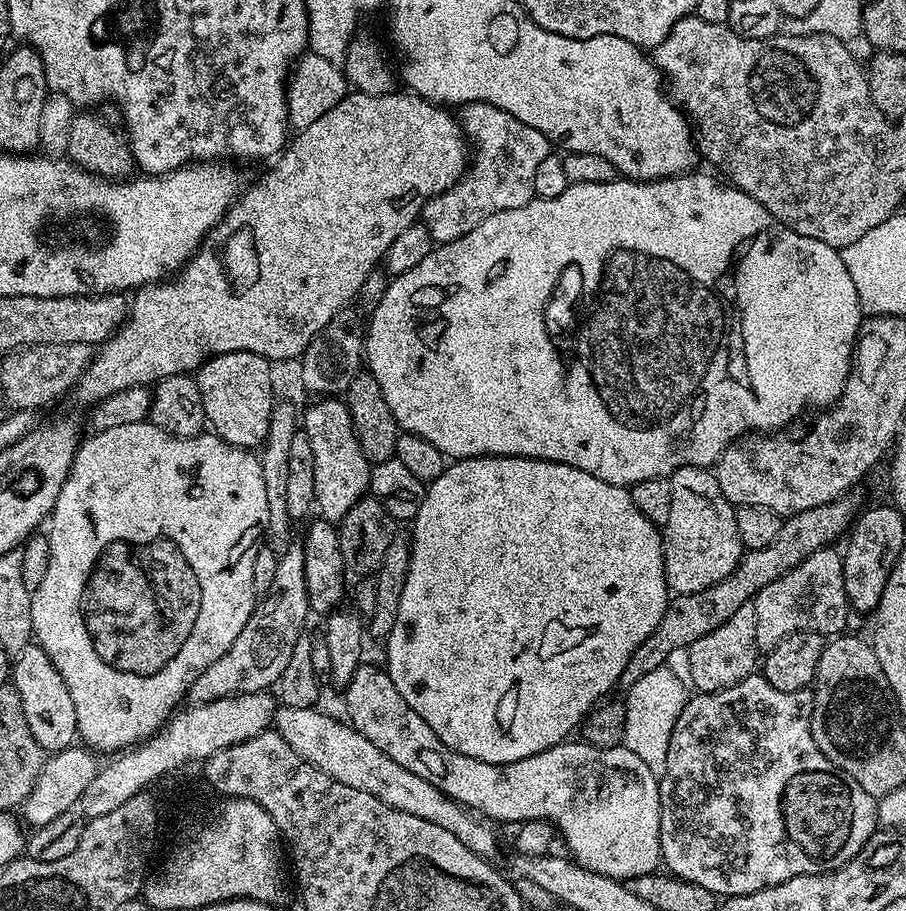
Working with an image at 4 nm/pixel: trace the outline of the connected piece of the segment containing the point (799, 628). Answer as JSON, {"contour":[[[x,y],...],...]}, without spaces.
{"contour":[[[829,546],[810,554],[794,570],[770,582],[756,595],[754,614],[758,618],[756,646],[766,654],[795,632],[817,632],[825,638],[835,638],[848,628],[850,609],[844,581],[844,557]]]}

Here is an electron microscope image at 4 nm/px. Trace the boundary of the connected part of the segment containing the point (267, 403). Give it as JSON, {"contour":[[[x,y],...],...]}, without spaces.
{"contour":[[[231,352],[211,356],[196,369],[198,394],[202,394],[202,410],[207,427],[230,446],[256,450],[264,444],[270,429],[272,368],[266,358],[249,352]]]}

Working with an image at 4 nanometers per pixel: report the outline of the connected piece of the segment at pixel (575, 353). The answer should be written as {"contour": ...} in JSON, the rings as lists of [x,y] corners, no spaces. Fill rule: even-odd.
{"contour":[[[693,170],[693,171],[690,171],[690,172],[686,172],[686,173],[683,173],[683,174],[681,174],[681,175],[678,175],[678,176],[669,176],[669,177],[667,177],[667,178],[661,178],[661,179],[659,179],[659,180],[629,180],[629,179],[627,179],[627,178],[617,178],[617,179],[615,179],[615,180],[611,180],[611,181],[610,181],[610,182],[606,182],[606,183],[605,183],[605,184],[599,184],[599,183],[598,183],[598,182],[582,182],[582,183],[581,183],[581,184],[569,184],[569,185],[568,185],[568,188],[567,188],[567,189],[566,189],[566,190],[562,190],[562,194],[558,194],[558,198],[546,198],[546,199],[545,199],[545,200],[542,200],[542,199],[539,199],[539,198],[534,198],[534,199],[533,199],[533,200],[532,200],[532,201],[530,201],[530,202],[529,202],[529,203],[528,203],[528,204],[527,204],[527,205],[526,205],[526,206],[518,206],[518,207],[517,207],[517,208],[515,208],[515,209],[514,209],[514,210],[502,210],[502,211],[501,211],[501,212],[499,212],[499,213],[498,213],[498,214],[490,214],[490,218],[486,218],[486,219],[485,219],[485,220],[483,220],[483,221],[482,221],[482,222],[478,222],[478,226],[474,226],[474,230],[470,230],[470,234],[462,234],[462,238],[458,238],[458,239],[457,239],[457,240],[455,240],[455,241],[454,241],[454,242],[450,242],[450,243],[449,243],[449,244],[441,244],[441,245],[439,245],[439,246],[436,246],[436,247],[433,247],[433,249],[432,249],[432,252],[431,252],[431,253],[430,253],[430,254],[426,254],[426,258],[422,258],[422,262],[418,262],[418,266],[413,266],[413,267],[412,267],[412,268],[411,268],[411,270],[406,270],[406,274],[402,274],[402,275],[401,275],[401,276],[393,276],[393,277],[391,277],[391,279],[389,279],[389,280],[388,280],[388,281],[387,281],[387,282],[388,282],[388,283],[389,283],[389,284],[388,284],[388,289],[386,289],[386,290],[385,290],[385,292],[384,292],[384,293],[382,293],[382,294],[381,294],[381,296],[380,296],[380,301],[378,301],[378,302],[377,302],[377,304],[376,304],[376,309],[374,309],[374,310],[373,310],[373,312],[372,312],[372,321],[371,321],[371,320],[370,320],[370,319],[369,319],[369,320],[368,320],[368,321],[367,321],[367,324],[366,324],[366,335],[365,335],[365,337],[364,337],[364,355],[365,355],[365,357],[366,357],[366,368],[367,368],[367,371],[369,371],[369,372],[371,372],[371,374],[372,374],[372,376],[373,376],[373,377],[374,377],[374,378],[378,378],[378,386],[382,386],[382,398],[386,398],[386,406],[390,406],[390,414],[394,414],[394,418],[395,418],[395,419],[396,419],[396,427],[397,427],[397,429],[400,429],[400,430],[403,430],[403,431],[405,431],[405,432],[409,432],[409,433],[410,433],[410,434],[418,434],[418,435],[419,435],[419,436],[421,436],[421,437],[422,437],[422,438],[426,438],[426,442],[434,442],[434,446],[438,446],[438,450],[439,450],[439,451],[440,451],[440,452],[441,452],[441,453],[442,453],[442,454],[443,454],[443,456],[444,456],[444,457],[445,457],[445,458],[455,458],[455,459],[456,459],[456,460],[470,460],[470,459],[472,459],[472,457],[474,457],[474,456],[525,456],[525,457],[526,457],[526,458],[530,458],[530,459],[531,459],[531,460],[549,460],[549,461],[550,461],[550,462],[554,462],[554,463],[555,463],[555,464],[565,464],[565,465],[566,465],[566,466],[570,466],[570,467],[571,467],[571,468],[577,468],[577,469],[578,469],[578,470],[586,470],[586,474],[594,474],[594,478],[602,478],[602,482],[610,482],[610,483],[611,483],[611,484],[619,484],[619,485],[621,485],[621,486],[631,486],[631,485],[634,485],[634,484],[637,484],[637,483],[638,483],[638,482],[646,482],[646,478],[658,478],[658,477],[659,477],[659,476],[662,476],[662,477],[665,477],[665,478],[668,478],[668,477],[671,477],[671,475],[672,475],[672,473],[673,473],[673,472],[676,472],[676,471],[678,471],[678,469],[680,469],[680,468],[681,468],[681,467],[682,467],[682,466],[698,466],[698,467],[699,467],[699,468],[708,468],[708,467],[709,467],[709,466],[712,466],[712,465],[715,465],[715,463],[716,463],[716,461],[717,461],[717,460],[719,460],[719,459],[720,459],[720,455],[721,455],[721,454],[722,454],[722,453],[724,453],[724,452],[725,452],[725,450],[726,450],[726,449],[728,449],[728,447],[729,447],[729,446],[731,446],[731,445],[732,445],[732,444],[735,444],[735,443],[736,443],[736,441],[737,441],[737,440],[739,440],[739,439],[741,439],[741,438],[744,438],[744,437],[747,437],[747,436],[748,436],[748,435],[749,435],[749,433],[752,433],[752,434],[772,434],[772,433],[775,433],[775,432],[776,432],[776,431],[777,431],[777,430],[784,430],[784,429],[787,429],[787,428],[784,428],[784,427],[786,427],[786,426],[787,426],[787,424],[788,424],[788,423],[790,423],[790,422],[791,422],[791,420],[796,420],[796,419],[798,419],[798,418],[799,418],[799,416],[800,416],[800,415],[802,415],[802,414],[803,414],[803,412],[804,412],[804,408],[808,408],[808,407],[812,407],[812,408],[820,408],[820,409],[819,409],[819,410],[827,410],[827,409],[829,409],[829,408],[831,408],[831,407],[832,407],[832,405],[833,405],[833,404],[835,404],[835,403],[836,403],[836,401],[837,401],[837,400],[839,400],[839,399],[840,399],[840,395],[841,395],[841,394],[842,394],[842,390],[843,390],[843,389],[844,389],[844,387],[845,387],[845,386],[846,386],[846,382],[847,382],[847,381],[848,381],[848,373],[849,373],[849,372],[851,372],[851,370],[852,370],[852,361],[853,361],[853,359],[854,359],[854,345],[855,345],[855,342],[856,342],[856,336],[857,336],[857,335],[858,335],[858,333],[860,333],[860,325],[861,325],[861,323],[862,323],[862,309],[861,309],[861,306],[860,306],[860,303],[859,303],[859,302],[858,302],[858,290],[854,290],[854,281],[853,281],[853,280],[852,280],[852,279],[851,279],[851,278],[850,278],[850,270],[846,270],[846,262],[845,262],[845,261],[844,261],[844,257],[843,257],[843,255],[841,255],[841,253],[840,253],[840,252],[839,252],[839,251],[837,251],[837,249],[834,249],[834,248],[831,248],[831,247],[830,247],[830,246],[826,246],[826,242],[818,242],[818,238],[806,238],[806,237],[805,237],[805,236],[803,236],[803,235],[802,235],[802,234],[798,234],[798,233],[797,233],[797,232],[795,232],[795,231],[794,231],[794,230],[790,230],[790,229],[789,229],[789,228],[787,228],[787,227],[786,227],[786,226],[782,226],[782,225],[781,225],[781,224],[780,224],[780,223],[778,223],[778,222],[777,222],[777,220],[775,220],[775,218],[774,218],[774,217],[773,217],[773,216],[771,216],[771,215],[770,215],[770,214],[769,214],[769,213],[768,213],[768,212],[767,212],[767,211],[766,211],[766,209],[764,209],[764,208],[763,208],[763,206],[761,206],[761,205],[760,205],[760,203],[758,203],[758,201],[756,201],[756,199],[754,199],[754,197],[752,197],[752,196],[751,196],[751,195],[750,195],[750,194],[746,194],[746,193],[745,193],[745,192],[744,192],[744,191],[743,191],[743,190],[742,190],[742,189],[741,189],[741,188],[734,188],[734,187],[732,187],[732,185],[731,185],[731,184],[729,184],[729,183],[727,183],[727,182],[721,182],[721,181],[720,181],[720,180],[719,180],[719,179],[717,179],[717,177],[716,177],[716,176],[715,176],[715,175],[712,175],[712,176],[707,176],[707,174],[706,174],[706,173],[704,173],[704,172],[699,172],[699,170]]]}

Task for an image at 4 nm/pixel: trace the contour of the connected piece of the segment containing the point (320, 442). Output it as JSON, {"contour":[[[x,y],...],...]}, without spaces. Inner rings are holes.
{"contour":[[[340,398],[313,401],[302,412],[302,430],[310,438],[310,450],[314,450],[314,508],[319,519],[339,522],[359,500],[365,499],[372,470],[356,437],[347,403]]]}

